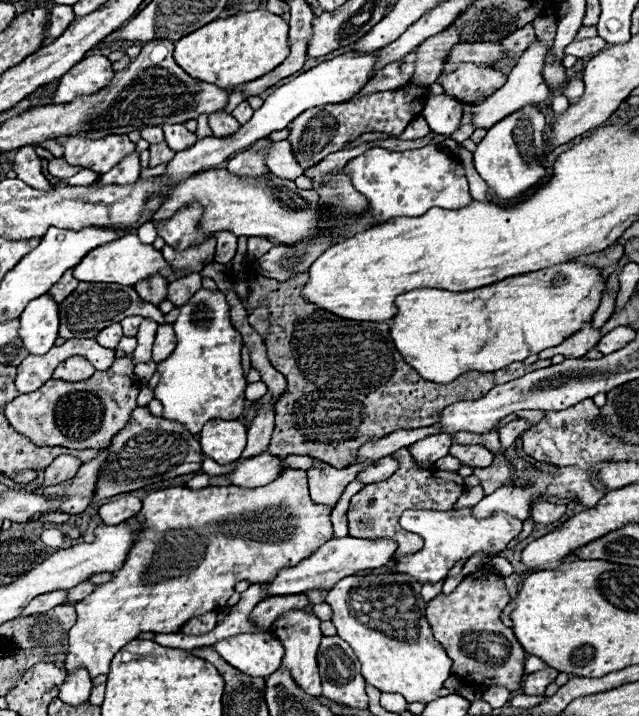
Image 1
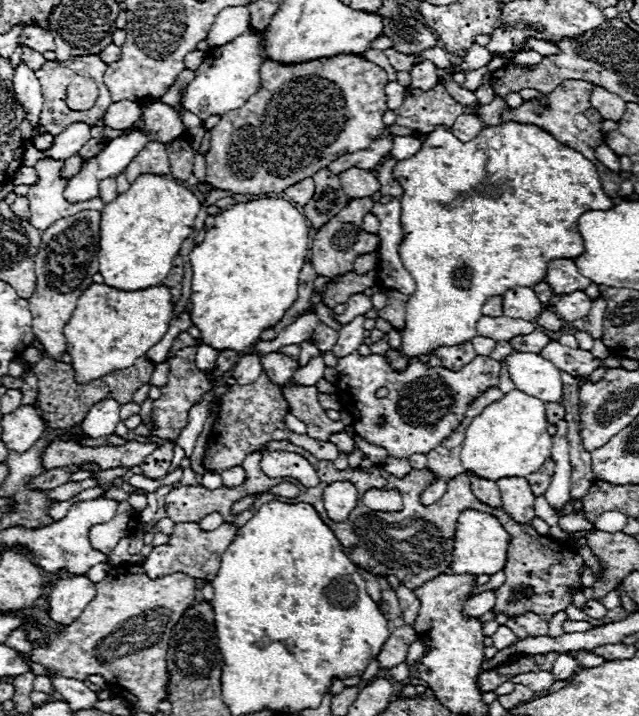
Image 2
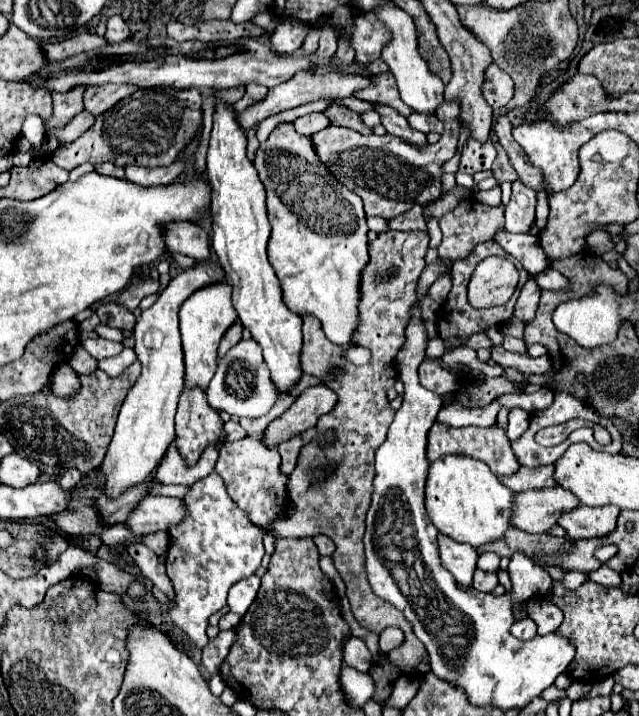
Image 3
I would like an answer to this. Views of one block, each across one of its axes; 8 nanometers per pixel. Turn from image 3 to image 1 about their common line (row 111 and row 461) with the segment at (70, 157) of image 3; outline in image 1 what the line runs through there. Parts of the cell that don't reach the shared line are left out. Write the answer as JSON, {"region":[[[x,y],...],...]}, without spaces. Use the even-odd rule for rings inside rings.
{"region":[[[140,406],[132,412],[130,422],[126,424],[124,430],[120,430],[120,434],[116,434],[108,450],[110,456],[100,472],[94,500],[140,490],[154,482],[184,476],[190,472],[200,472],[204,460],[198,440],[180,422],[156,418],[146,408]]]}

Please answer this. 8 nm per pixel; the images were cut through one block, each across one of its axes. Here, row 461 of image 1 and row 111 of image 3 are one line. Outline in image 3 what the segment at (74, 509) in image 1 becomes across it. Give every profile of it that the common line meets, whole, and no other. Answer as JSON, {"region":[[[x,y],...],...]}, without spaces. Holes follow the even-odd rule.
{"region":[[[100,84],[96,88],[86,88],[84,108],[96,116],[104,114],[108,108],[112,108],[136,90],[138,88],[128,88],[128,84]]]}

